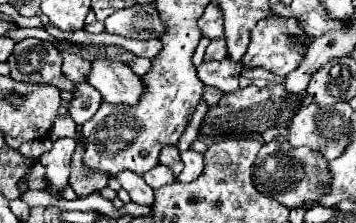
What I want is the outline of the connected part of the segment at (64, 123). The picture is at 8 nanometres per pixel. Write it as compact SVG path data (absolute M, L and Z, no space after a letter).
M58 115L47 135L47 138L52 142L55 142L56 138L71 137L77 142L80 142L78 136L76 135L76 127L76 123L69 115Z

